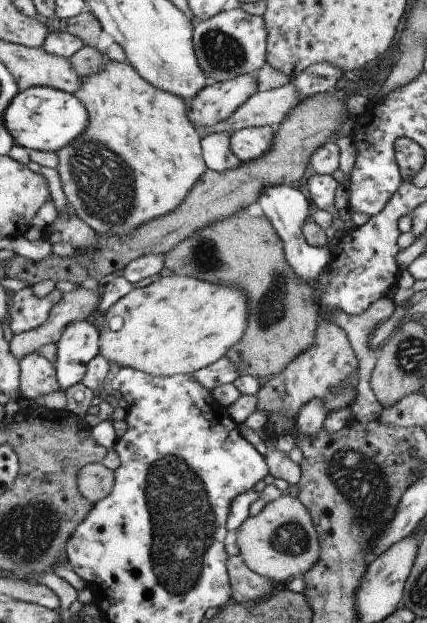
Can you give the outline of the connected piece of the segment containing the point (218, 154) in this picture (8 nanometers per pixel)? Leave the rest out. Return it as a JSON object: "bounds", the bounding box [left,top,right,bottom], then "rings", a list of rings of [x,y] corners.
{"bounds":[202,132,243,172],"rings":[[[219,132],[204,136],[202,147],[208,170],[224,172],[239,167],[243,162],[231,151],[231,132]]]}

